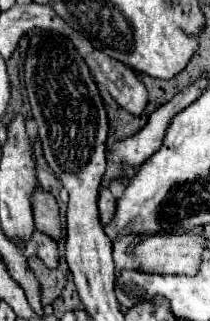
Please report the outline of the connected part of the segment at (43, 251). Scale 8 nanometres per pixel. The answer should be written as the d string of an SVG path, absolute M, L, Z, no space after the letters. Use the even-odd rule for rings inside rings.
M33 233L33 237L31 237L37 245L39 245L39 249L37 249L37 257L49 267L49 269L53 269L53 267L57 267L57 259L59 259L59 253L57 253L57 243L55 243L55 239L51 239L49 235L45 235L45 233Z

